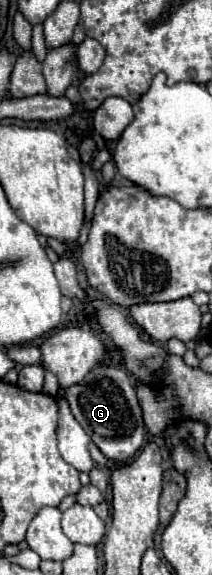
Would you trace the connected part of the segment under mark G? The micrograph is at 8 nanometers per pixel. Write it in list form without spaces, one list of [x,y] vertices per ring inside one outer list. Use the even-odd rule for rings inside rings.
[[[96,367],[94,371],[90,371],[90,375],[86,375],[86,379],[82,379],[82,383],[70,387],[66,399],[80,427],[90,435],[90,439],[108,459],[116,463],[126,463],[138,455],[138,451],[144,445],[146,429],[142,421],[142,409],[136,399],[134,381],[130,379],[124,367]]]

